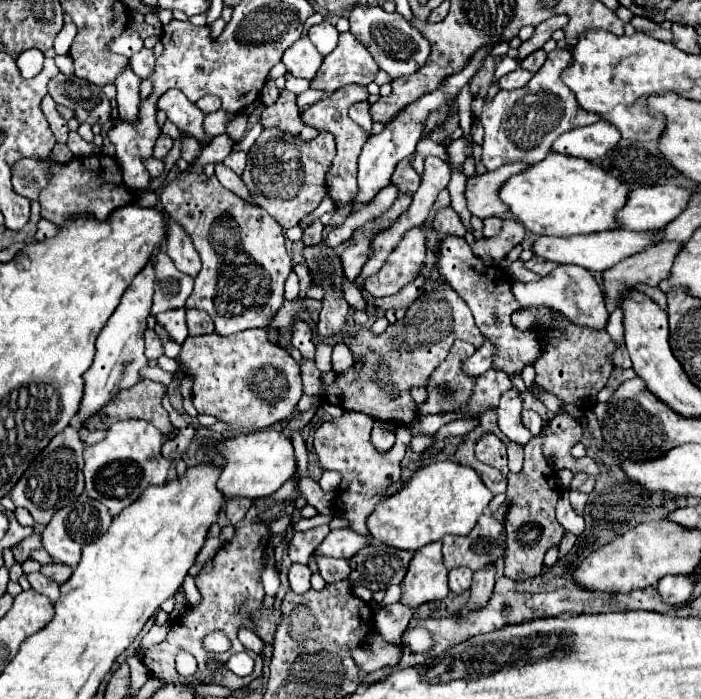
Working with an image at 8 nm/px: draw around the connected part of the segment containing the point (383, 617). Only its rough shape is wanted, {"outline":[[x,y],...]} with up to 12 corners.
{"outline":[[389,605],[375,615],[375,629],[401,643],[413,607]]}

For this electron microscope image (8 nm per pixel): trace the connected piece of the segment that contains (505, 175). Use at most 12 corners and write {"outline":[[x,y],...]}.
{"outline":[[525,163],[469,177],[465,201],[471,215],[503,217],[501,183],[527,167]]}

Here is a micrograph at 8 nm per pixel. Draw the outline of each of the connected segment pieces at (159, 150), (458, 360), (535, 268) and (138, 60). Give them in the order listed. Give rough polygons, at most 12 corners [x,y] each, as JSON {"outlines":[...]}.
{"outlines":[[[161,133],[153,157],[163,159],[173,147],[173,139]],[[455,341],[427,381],[417,415],[463,411],[475,377],[461,367],[475,347]],[[533,257],[525,263],[537,275],[551,273],[557,263]],[[143,47],[129,59],[135,75],[149,79],[155,65],[153,51]]]}

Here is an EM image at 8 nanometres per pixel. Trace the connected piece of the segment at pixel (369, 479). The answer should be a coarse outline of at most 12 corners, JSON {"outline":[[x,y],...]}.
{"outline":[[345,411],[315,431],[325,471],[341,473],[337,515],[355,533],[399,481],[411,441],[381,453],[373,419]]}

